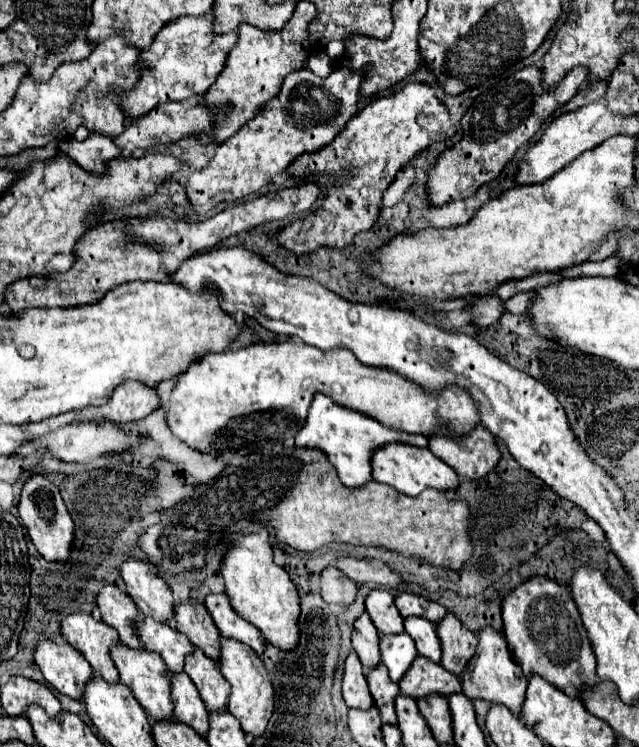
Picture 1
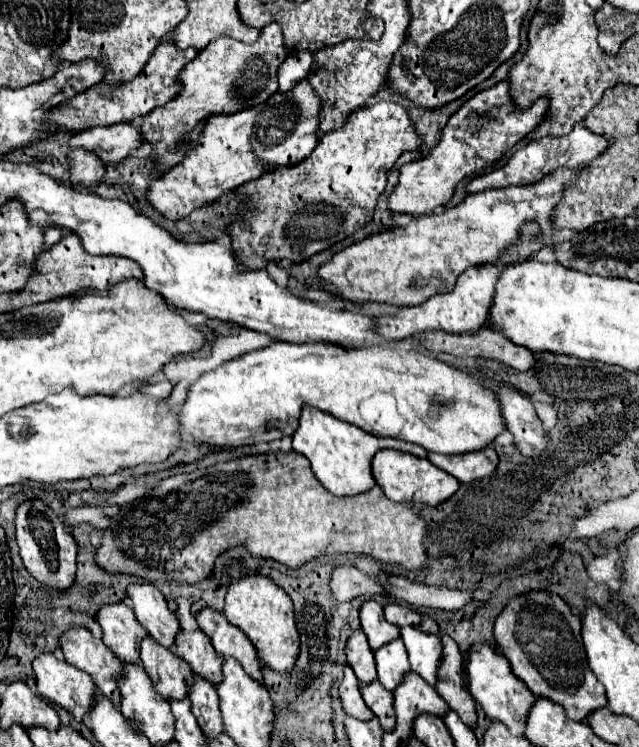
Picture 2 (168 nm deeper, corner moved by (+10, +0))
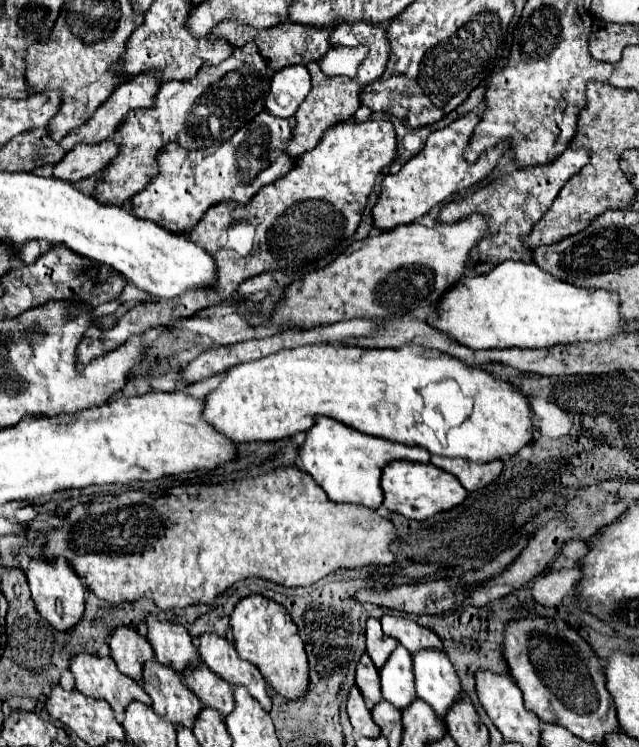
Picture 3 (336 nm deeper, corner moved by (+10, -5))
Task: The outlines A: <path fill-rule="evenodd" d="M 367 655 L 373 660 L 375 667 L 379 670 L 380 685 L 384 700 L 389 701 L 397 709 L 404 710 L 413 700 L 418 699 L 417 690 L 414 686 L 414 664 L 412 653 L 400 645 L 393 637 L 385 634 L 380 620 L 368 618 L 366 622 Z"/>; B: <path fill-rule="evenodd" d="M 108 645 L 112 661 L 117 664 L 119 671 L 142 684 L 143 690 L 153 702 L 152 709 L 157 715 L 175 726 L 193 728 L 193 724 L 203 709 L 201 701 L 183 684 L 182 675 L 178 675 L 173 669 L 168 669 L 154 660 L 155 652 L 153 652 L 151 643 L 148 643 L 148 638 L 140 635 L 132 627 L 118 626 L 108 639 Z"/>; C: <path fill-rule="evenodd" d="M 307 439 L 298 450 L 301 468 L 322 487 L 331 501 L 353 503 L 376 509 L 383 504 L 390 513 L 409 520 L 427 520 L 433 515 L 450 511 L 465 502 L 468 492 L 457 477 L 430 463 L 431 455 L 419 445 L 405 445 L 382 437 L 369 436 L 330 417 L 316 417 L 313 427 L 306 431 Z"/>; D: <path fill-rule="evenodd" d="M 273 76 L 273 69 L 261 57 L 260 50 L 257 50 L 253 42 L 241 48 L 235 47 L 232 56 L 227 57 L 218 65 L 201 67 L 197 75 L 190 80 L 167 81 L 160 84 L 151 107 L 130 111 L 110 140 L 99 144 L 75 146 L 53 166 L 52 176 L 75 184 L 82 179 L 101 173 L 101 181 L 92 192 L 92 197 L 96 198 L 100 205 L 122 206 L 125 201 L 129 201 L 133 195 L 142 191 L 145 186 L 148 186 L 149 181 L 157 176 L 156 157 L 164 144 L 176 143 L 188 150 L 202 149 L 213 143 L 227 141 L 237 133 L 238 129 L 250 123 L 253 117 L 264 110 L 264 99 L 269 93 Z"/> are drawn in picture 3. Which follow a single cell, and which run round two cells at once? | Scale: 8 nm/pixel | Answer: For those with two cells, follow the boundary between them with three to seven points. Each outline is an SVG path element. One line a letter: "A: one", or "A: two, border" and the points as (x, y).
A: two, border (399, 643), (388, 656), (380, 670)
B: two, border (153, 660), (149, 660), (143, 666), (141, 682)
C: two, border (429, 462), (391, 460), (380, 474), (379, 484), (383, 492), (383, 503)
D: two, border (110, 139), (117, 146), (118, 150), (100, 172)

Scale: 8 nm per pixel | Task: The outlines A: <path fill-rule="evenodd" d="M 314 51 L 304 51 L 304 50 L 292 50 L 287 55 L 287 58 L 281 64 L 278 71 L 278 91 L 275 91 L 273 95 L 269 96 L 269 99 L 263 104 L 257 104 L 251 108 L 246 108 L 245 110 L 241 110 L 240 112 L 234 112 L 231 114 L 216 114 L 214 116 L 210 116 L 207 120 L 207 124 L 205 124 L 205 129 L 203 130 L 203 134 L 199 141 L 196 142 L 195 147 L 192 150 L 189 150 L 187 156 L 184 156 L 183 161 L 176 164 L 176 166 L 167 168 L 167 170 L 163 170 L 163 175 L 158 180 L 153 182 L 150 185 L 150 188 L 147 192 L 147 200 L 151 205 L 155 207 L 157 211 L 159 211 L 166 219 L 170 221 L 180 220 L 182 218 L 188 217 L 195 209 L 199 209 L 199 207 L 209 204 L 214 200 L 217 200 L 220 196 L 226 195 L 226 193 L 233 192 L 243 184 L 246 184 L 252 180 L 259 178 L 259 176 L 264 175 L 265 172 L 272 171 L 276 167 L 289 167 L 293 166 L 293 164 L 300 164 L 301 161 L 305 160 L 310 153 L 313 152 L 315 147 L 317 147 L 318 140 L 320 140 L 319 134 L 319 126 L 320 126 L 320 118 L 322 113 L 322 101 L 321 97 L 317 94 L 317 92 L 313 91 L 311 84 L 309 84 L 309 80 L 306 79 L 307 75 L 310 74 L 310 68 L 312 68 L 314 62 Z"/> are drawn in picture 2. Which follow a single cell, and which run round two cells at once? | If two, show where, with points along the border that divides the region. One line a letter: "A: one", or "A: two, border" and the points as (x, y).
A: two, border (305, 79), (301, 79), (286, 91), (278, 91)

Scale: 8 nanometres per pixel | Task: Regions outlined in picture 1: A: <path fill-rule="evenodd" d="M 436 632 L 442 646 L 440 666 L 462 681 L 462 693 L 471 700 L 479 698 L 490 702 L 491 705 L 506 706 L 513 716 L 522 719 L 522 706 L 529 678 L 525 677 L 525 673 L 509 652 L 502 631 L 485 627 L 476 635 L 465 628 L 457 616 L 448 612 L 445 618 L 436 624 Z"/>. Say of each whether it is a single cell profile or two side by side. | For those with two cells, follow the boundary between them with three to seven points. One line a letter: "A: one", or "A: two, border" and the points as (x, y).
A: two, border (477, 635), (475, 650), (466, 664), (465, 671), (461, 675), (462, 680)

